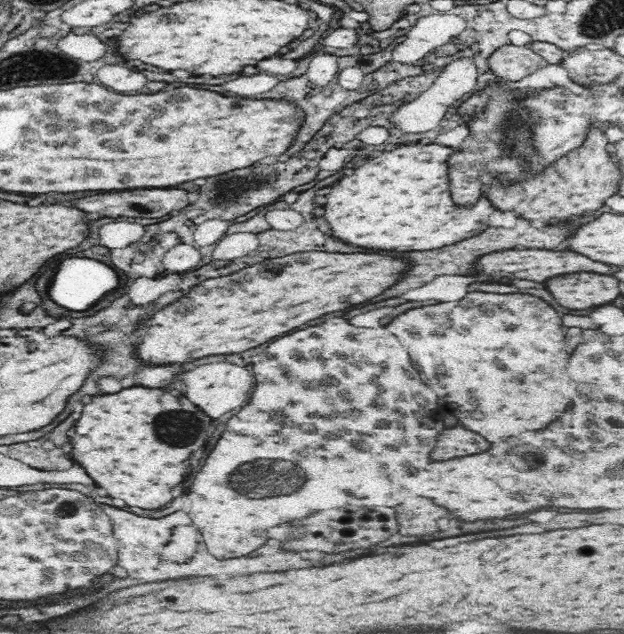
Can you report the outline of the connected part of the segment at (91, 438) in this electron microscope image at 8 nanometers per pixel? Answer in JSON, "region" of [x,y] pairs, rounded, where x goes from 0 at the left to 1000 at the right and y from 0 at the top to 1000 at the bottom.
{"region":[[[213,609],[197,612],[188,621],[146,628],[123,662],[123,685],[117,685],[117,722],[136,735],[139,748],[165,767],[178,785],[194,785],[204,798],[252,804],[274,792],[274,773],[296,757],[300,744],[306,744],[306,732],[300,726],[319,719],[319,713],[322,726],[329,726],[335,694],[341,685],[348,688],[348,681],[357,681],[357,675],[361,672],[351,662],[338,662],[319,640],[309,640],[300,625],[277,625],[261,612]]]}

